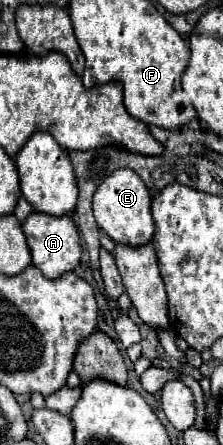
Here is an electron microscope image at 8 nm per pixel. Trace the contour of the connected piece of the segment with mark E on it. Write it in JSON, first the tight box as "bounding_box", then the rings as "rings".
{"bounding_box":[92,169,154,245],"rings":[[[118,169],[114,175],[108,175],[100,185],[98,191],[94,193],[92,205],[94,205],[94,217],[98,227],[114,241],[114,243],[124,243],[124,245],[146,245],[150,243],[154,235],[154,221],[150,215],[150,191],[138,179],[134,171],[128,169]]]}

